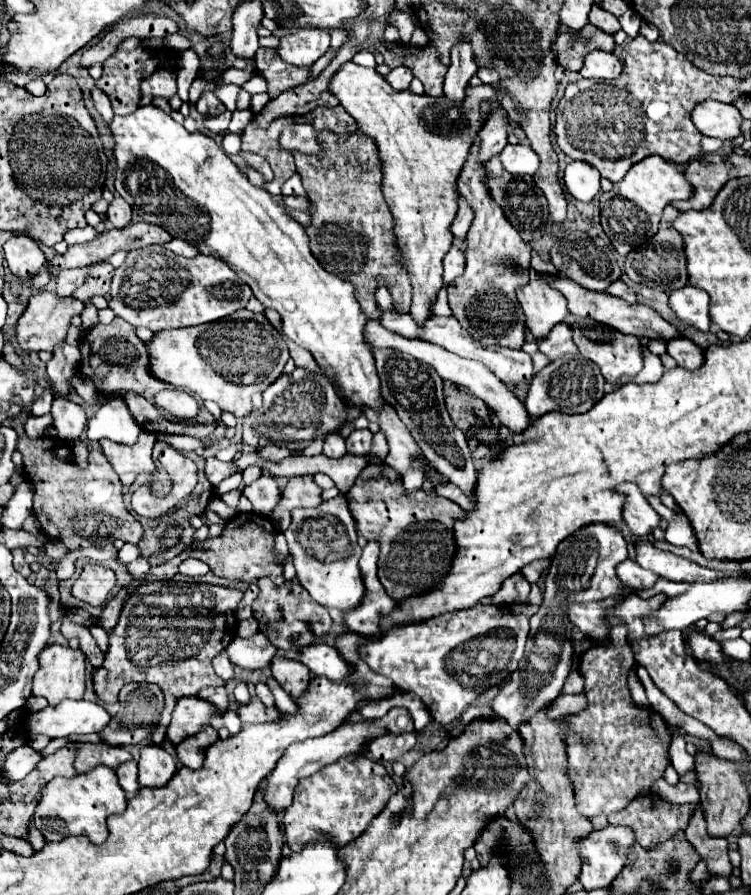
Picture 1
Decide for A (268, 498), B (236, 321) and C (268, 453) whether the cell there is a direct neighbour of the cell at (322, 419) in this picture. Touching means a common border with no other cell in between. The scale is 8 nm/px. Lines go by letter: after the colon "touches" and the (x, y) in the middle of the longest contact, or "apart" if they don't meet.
A: apart
B: touches (271, 384)
C: touches (274, 444)

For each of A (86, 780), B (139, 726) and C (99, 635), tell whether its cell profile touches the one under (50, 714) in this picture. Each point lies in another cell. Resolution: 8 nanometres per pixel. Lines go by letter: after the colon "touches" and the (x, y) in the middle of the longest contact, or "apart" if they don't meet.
A: apart
B: touches (106, 724)
C: apart

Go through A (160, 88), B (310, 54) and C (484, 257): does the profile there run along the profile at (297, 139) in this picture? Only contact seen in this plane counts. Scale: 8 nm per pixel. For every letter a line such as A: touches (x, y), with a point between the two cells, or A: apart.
A: apart
B: apart
C: apart

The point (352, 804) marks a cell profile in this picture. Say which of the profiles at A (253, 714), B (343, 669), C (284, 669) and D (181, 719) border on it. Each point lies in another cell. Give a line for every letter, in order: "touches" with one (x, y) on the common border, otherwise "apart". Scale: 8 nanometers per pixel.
A: apart
B: apart
C: apart
D: apart

